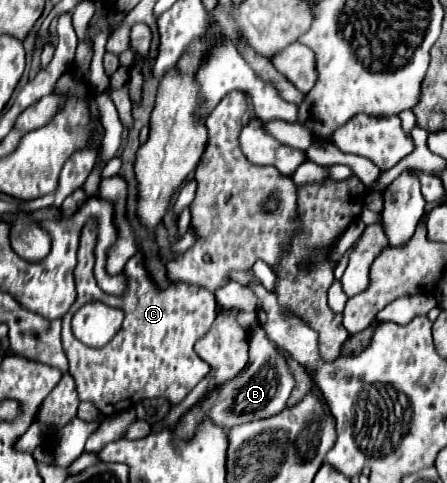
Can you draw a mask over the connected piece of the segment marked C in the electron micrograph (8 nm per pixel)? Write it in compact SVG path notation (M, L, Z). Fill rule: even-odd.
M88 223L80 237L78 265L74 273L78 299L62 317L62 347L70 361L70 375L78 385L80 401L94 403L98 411L106 417L118 415L134 407L142 399L162 397L162 393L172 405L178 405L208 375L208 365L194 353L194 343L204 335L204 331L208 331L208 327L216 319L218 305L214 295L208 289L192 287L186 283L170 285L166 291L158 291L144 269L140 253L134 255L124 267L128 291L124 291L124 295L118 297L106 295L96 285L96 279L92 275L94 241L94 223ZM90 301L102 301L110 307L124 311L122 329L114 335L114 339L108 345L100 349L86 347L72 333L72 317L82 305Z

